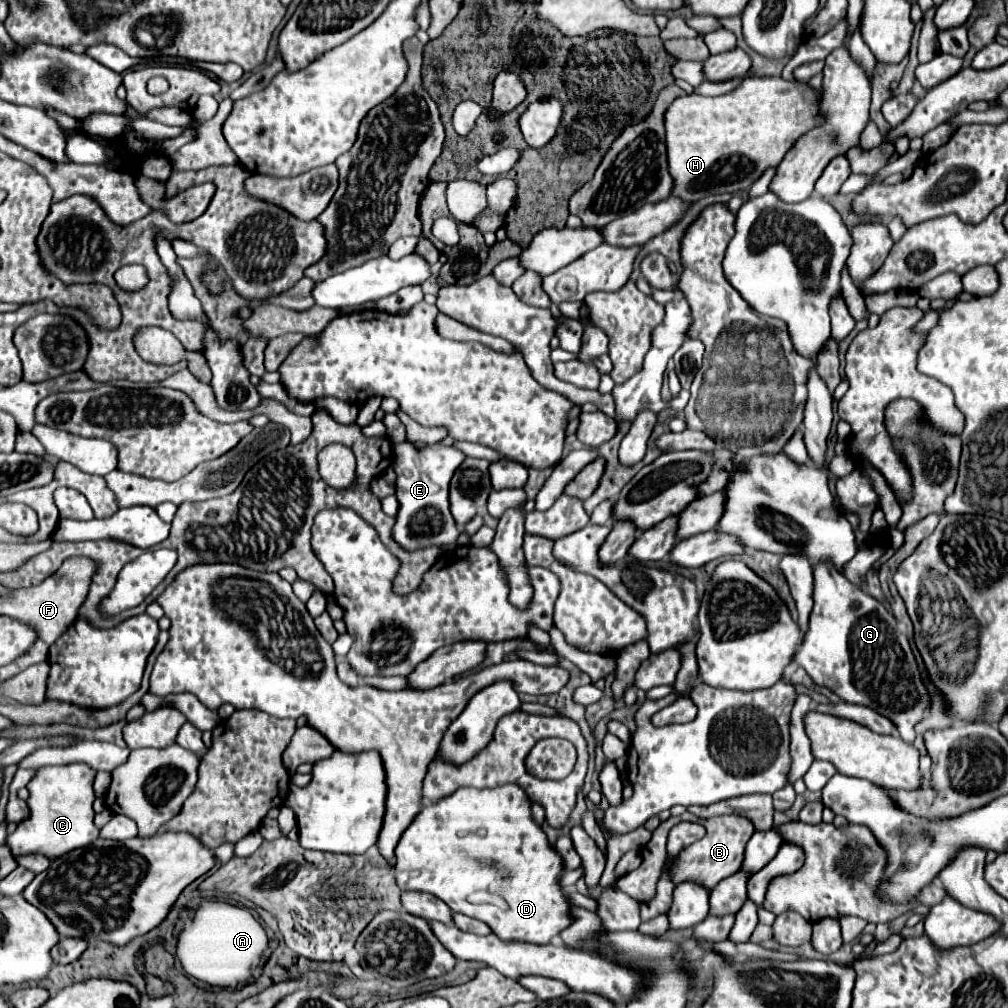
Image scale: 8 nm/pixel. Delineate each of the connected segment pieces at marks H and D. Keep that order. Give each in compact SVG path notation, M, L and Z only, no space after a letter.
M749 77L733 93L721 97L685 95L675 99L665 115L669 171L675 179L673 195L699 201L709 195L749 191L749 187L769 169L781 163L785 153L797 143L801 135L825 123L825 113L819 105L821 91L807 83L785 81L783 77Z
M507 783L493 789L463 787L437 803L423 807L403 833L395 849L395 857L395 879L401 891L431 893L445 901L455 913L487 923L499 939L545 945L573 923L573 915L569 913L571 903L559 885L563 859L547 841L543 829L535 823L531 815L531 801L519 785Z

